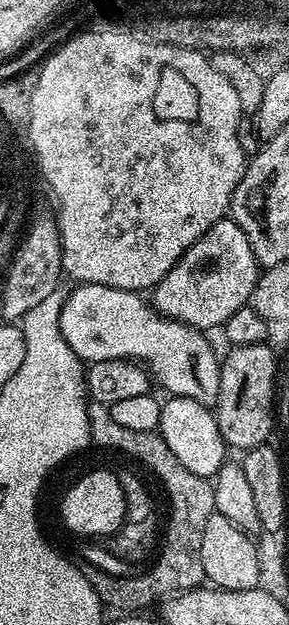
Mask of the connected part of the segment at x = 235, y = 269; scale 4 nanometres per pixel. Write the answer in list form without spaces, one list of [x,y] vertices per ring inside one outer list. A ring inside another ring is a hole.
[[[223,219],[215,223],[200,239],[196,239],[196,243],[192,243],[192,247],[184,251],[176,267],[172,267],[172,271],[168,271],[168,275],[164,275],[164,279],[160,279],[160,283],[154,286],[152,304],[164,317],[171,317],[193,329],[211,331],[217,325],[218,328],[225,326],[226,321],[232,319],[236,311],[240,311],[240,307],[248,304],[254,296],[259,276],[260,266],[248,243],[248,235],[244,235],[242,228],[233,219]]]

